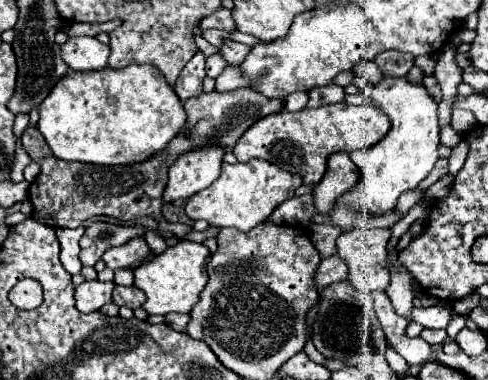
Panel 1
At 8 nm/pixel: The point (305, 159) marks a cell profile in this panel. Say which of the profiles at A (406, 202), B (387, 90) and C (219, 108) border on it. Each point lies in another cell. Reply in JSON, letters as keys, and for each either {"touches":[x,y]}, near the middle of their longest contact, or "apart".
{"A":"apart","B":{"touches":[386,132]},"C":{"touches":[254,123]}}

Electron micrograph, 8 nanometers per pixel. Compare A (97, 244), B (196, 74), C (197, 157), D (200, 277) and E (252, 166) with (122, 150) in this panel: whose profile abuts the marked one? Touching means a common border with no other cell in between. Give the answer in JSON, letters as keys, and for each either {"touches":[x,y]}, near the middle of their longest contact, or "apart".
{"A":"apart","B":{"touches":[177,95]},"C":"apart","D":"apart","E":"apart"}

